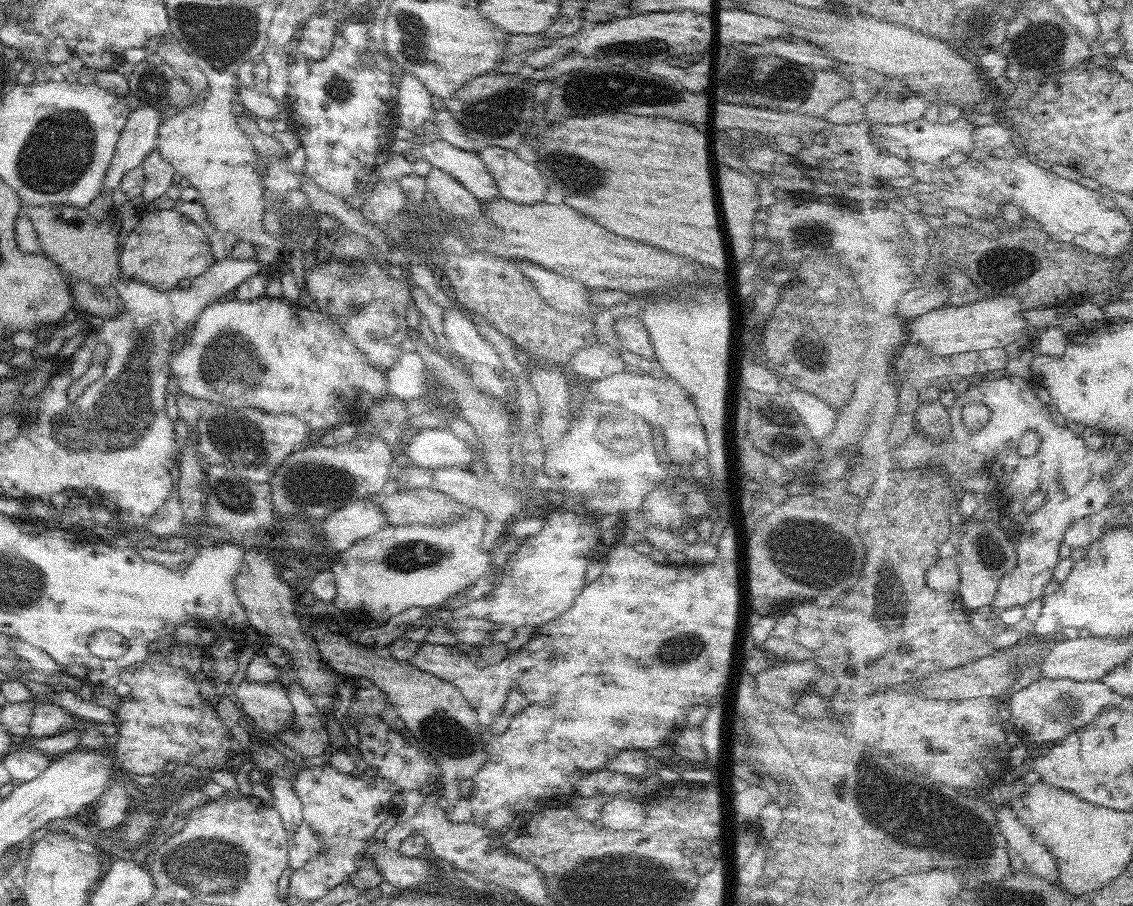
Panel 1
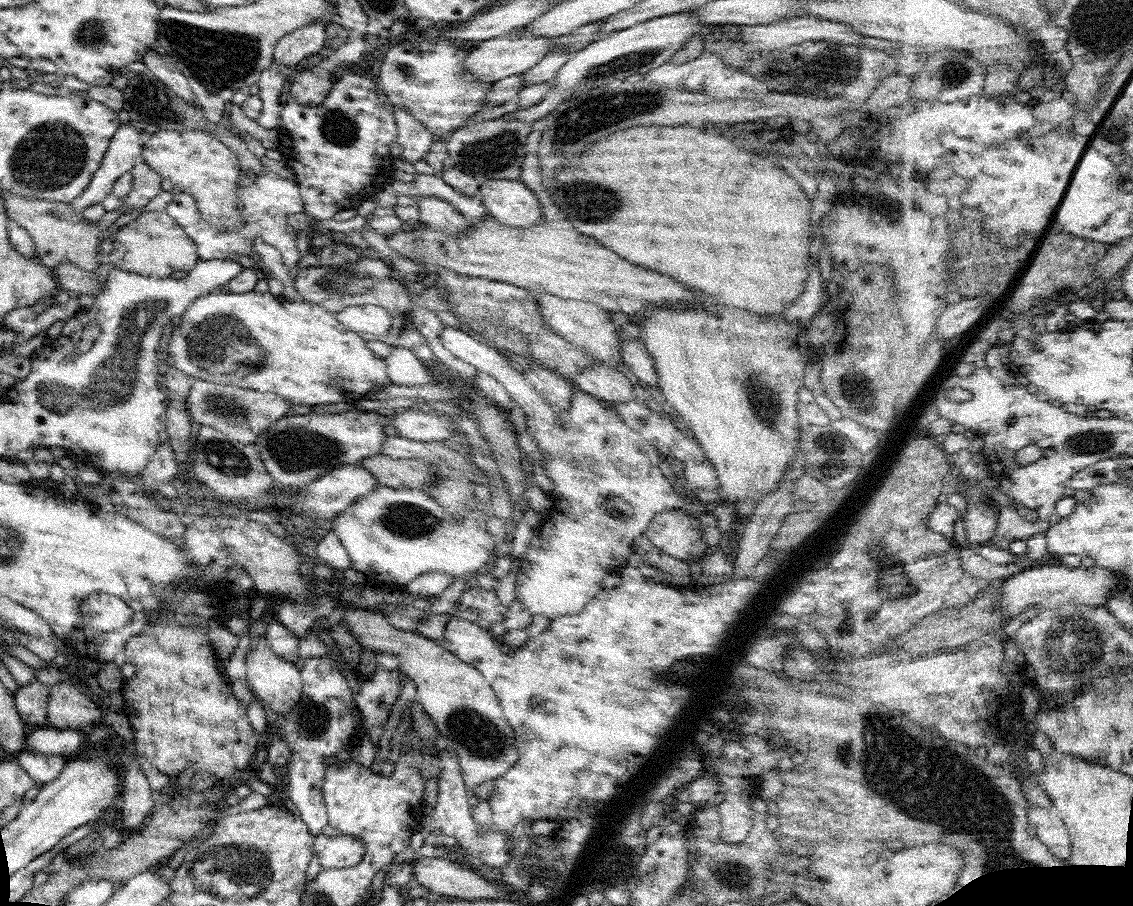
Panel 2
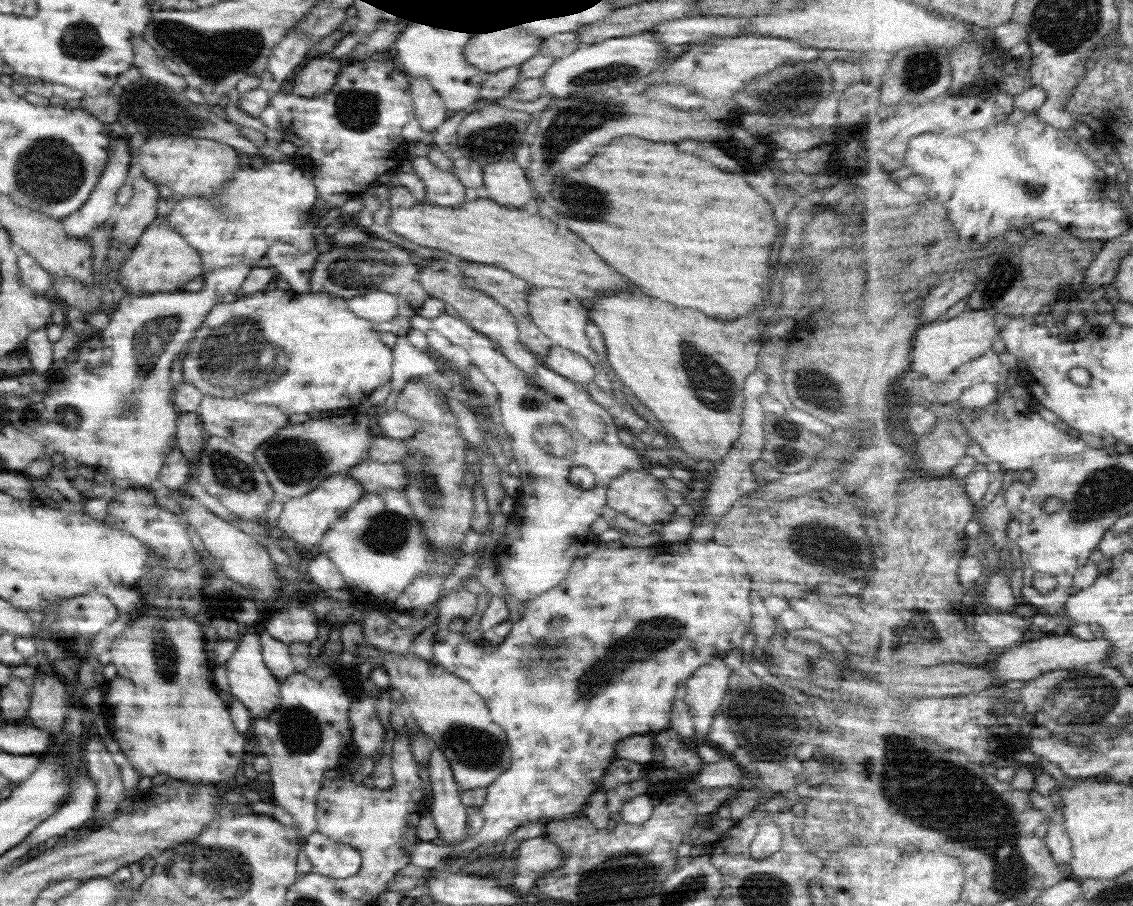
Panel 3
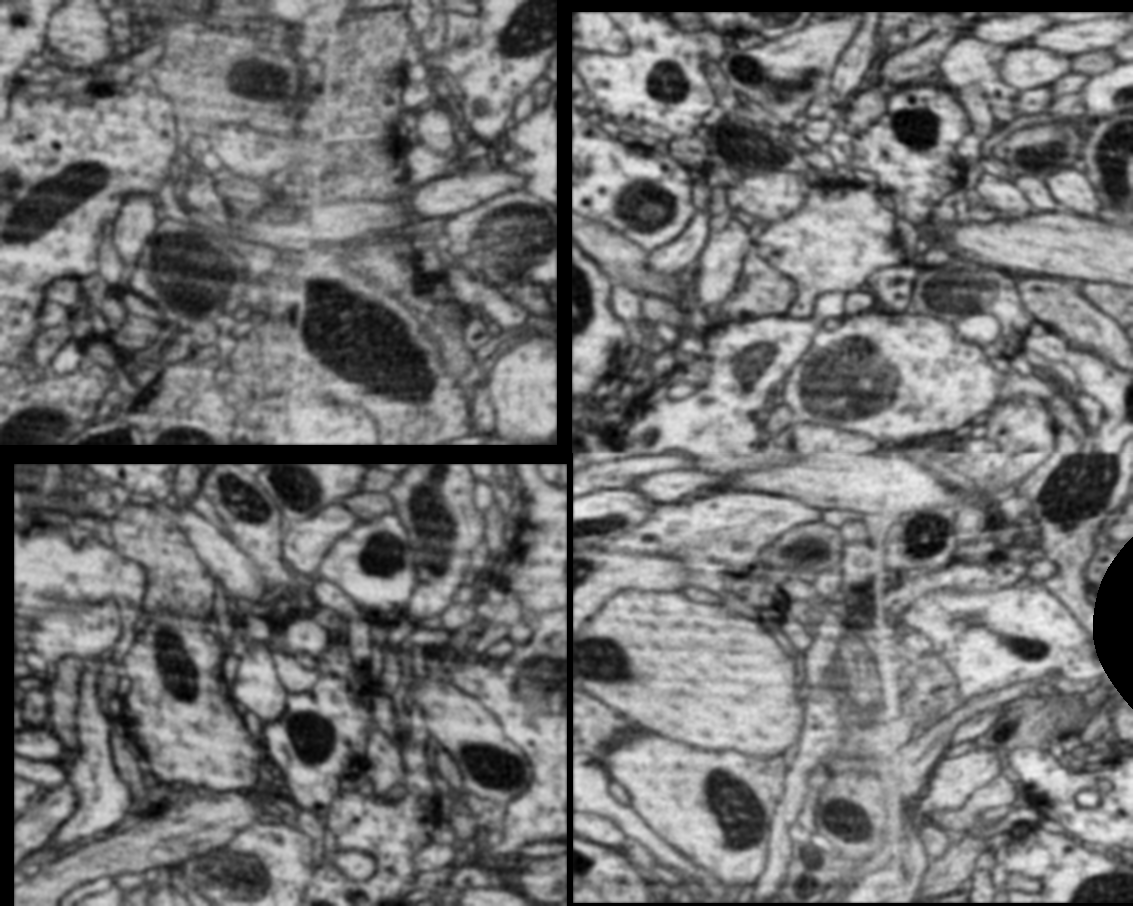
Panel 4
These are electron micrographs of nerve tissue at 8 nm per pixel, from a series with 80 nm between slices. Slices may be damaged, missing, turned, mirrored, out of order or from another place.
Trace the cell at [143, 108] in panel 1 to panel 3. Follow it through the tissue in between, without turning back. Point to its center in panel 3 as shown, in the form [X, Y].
[99, 207]

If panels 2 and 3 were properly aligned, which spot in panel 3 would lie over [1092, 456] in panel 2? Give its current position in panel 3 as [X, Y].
[1110, 510]

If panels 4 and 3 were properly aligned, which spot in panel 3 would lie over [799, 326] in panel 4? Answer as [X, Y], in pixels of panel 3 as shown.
[196, 302]

